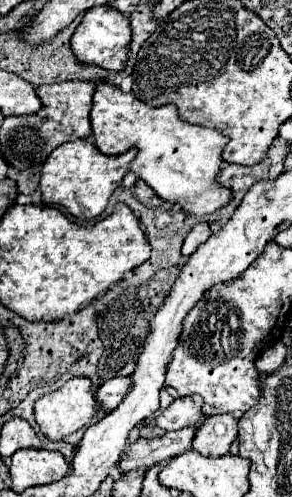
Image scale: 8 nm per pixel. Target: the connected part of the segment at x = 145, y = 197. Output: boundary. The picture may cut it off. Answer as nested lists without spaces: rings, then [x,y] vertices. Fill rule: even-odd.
[[[142,179],[136,181],[136,187],[134,187],[134,195],[138,197],[138,201],[146,207],[160,207],[164,203],[164,199],[160,199]]]

